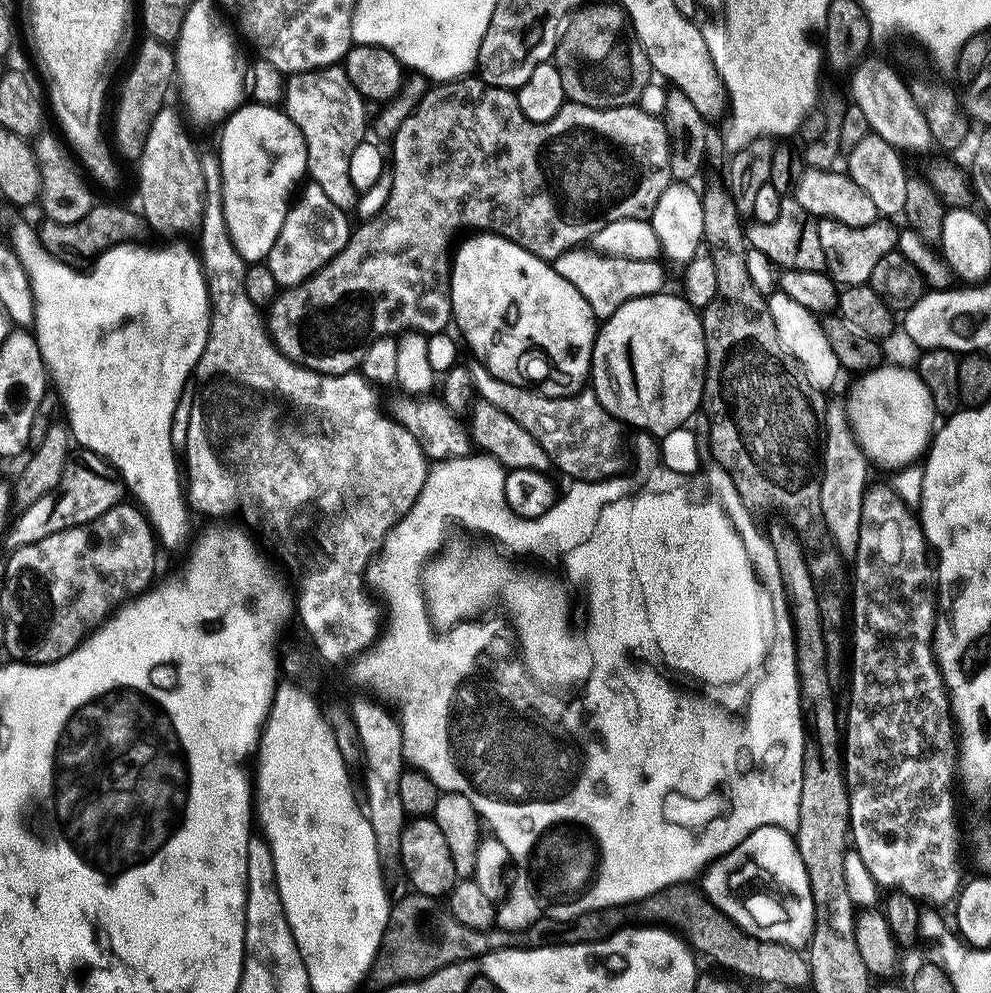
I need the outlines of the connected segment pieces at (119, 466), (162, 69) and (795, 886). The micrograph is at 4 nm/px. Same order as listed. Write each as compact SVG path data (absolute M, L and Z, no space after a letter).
M16 220L12 224L12 239L10 245L18 256L26 278L29 279L30 290L33 292L33 314L34 335L40 353L44 359L44 367L54 385L54 391L59 396L59 403L62 405L62 412L65 412L66 423L71 431L72 439L81 449L98 454L112 465L118 473L125 489L132 492L135 503L146 513L149 524L152 525L155 535L161 541L168 544L180 544L188 536L188 508L184 505L184 492L180 489L182 484L182 472L176 469L178 454L172 443L172 419L174 410L178 406L179 396L183 392L188 379L194 376L196 364L202 358L202 350L208 341L208 318L210 309L208 306L208 283L204 281L204 269L200 267L200 257L195 251L192 252L184 245L184 242L176 242L173 248L143 248L145 245L140 242L130 244L119 244L108 248L97 256L89 272L75 272L71 263L59 260L51 256L40 241L39 231L31 228L24 220Z
M147 35L144 40L132 71L127 74L122 86L114 122L114 138L112 137L117 155L132 162L139 161L148 147L154 118L167 105L168 92L171 86L173 89L176 80L175 49L169 43L153 36Z
M771 824L754 830L738 846L734 846L724 856L713 860L702 873L702 891L708 900L722 914L726 914L743 932L748 932L759 940L782 942L791 948L803 949L812 939L816 925L814 898L810 890L810 878L806 878L806 866L802 854L798 854L796 837L785 828Z

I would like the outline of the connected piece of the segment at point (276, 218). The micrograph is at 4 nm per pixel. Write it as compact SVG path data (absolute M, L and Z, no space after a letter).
M245 102L235 112L230 113L219 132L220 193L224 199L224 217L228 233L245 262L258 264L267 261L274 246L274 238L278 238L278 230L282 230L282 222L290 207L288 195L292 191L295 193L298 185L305 179L308 171L306 142L287 112L271 104L255 102Z

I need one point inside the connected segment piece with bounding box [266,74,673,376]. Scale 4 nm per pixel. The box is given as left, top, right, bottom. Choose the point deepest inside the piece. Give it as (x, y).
(466, 157)

